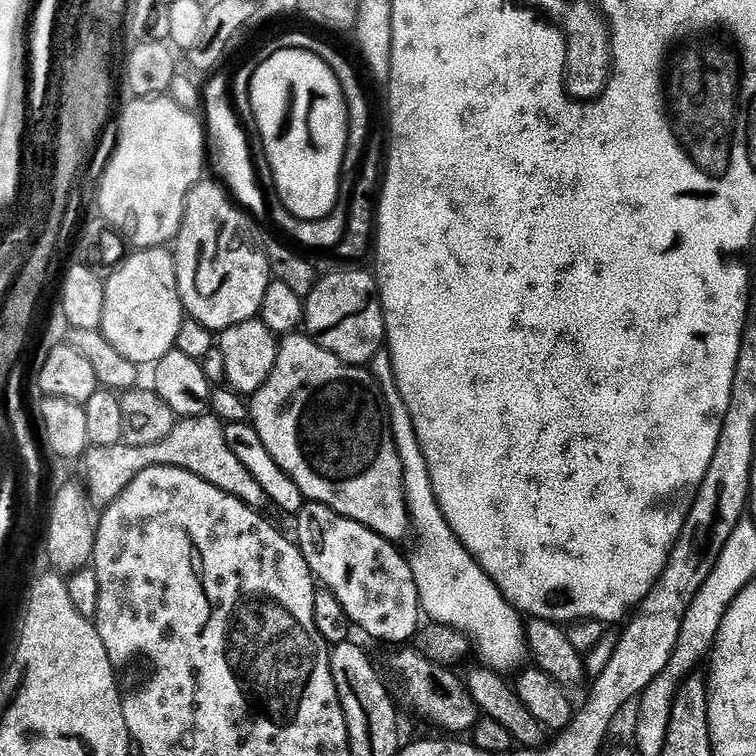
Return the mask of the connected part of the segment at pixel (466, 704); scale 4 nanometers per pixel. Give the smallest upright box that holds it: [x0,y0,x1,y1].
[388,646,478,734]

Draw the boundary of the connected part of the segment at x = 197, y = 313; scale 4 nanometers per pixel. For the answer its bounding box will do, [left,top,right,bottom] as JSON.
[174,178,270,334]

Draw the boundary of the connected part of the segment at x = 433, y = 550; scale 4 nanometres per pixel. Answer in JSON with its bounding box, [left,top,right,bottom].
[370,350,528,670]

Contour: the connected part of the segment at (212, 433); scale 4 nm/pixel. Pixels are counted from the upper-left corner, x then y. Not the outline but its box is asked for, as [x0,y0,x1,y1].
[140,414,270,513]

